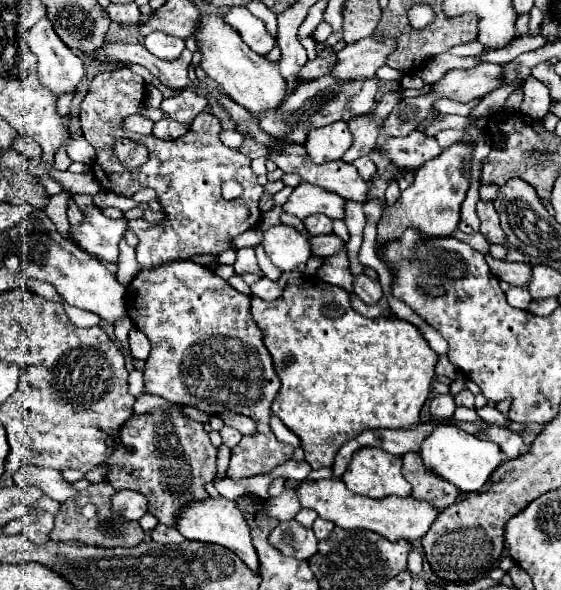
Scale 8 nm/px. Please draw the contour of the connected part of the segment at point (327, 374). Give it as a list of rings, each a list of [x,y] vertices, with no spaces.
[[[306,277],[300,285],[286,287],[274,301],[252,295],[250,313],[264,333],[264,345],[274,359],[274,369],[282,383],[272,401],[272,413],[300,437],[312,469],[332,467],[338,449],[366,429],[408,429],[418,423],[420,409],[430,395],[438,355],[412,323],[398,317],[368,319],[352,307],[346,289],[318,277]]]

